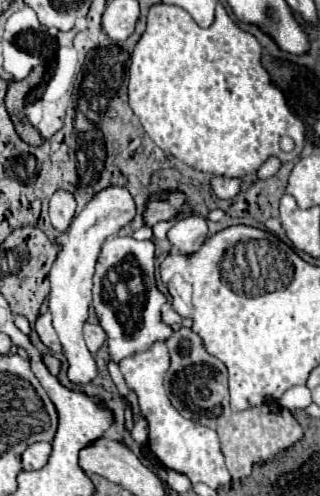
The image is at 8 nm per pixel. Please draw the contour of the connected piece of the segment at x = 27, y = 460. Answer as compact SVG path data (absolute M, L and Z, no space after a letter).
M34 443L30 445L24 453L22 453L22 467L24 471L34 471L34 469L42 469L48 463L50 457L50 443Z

